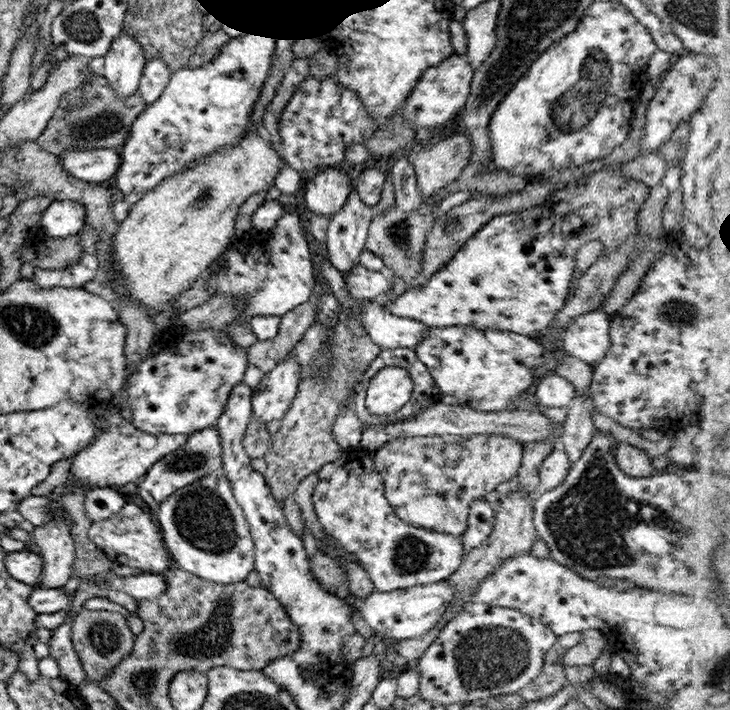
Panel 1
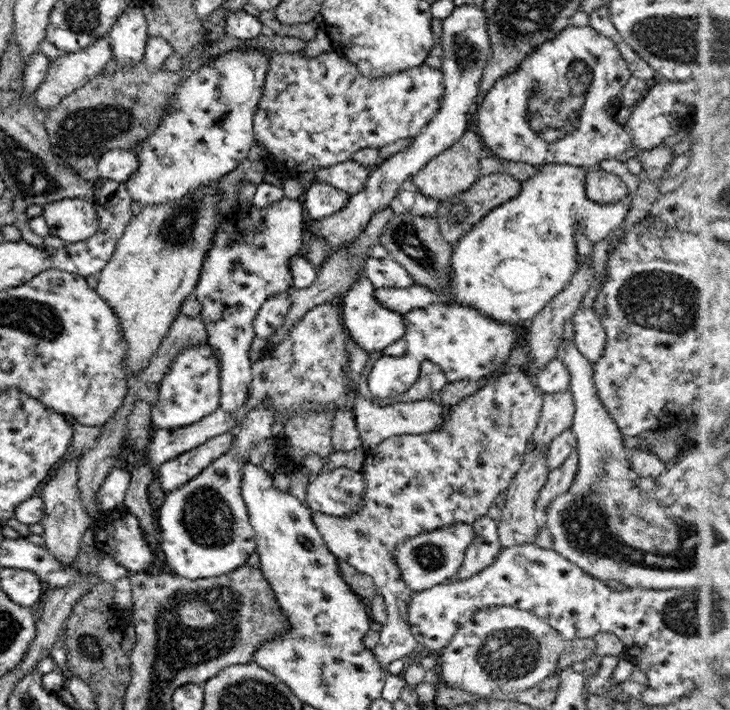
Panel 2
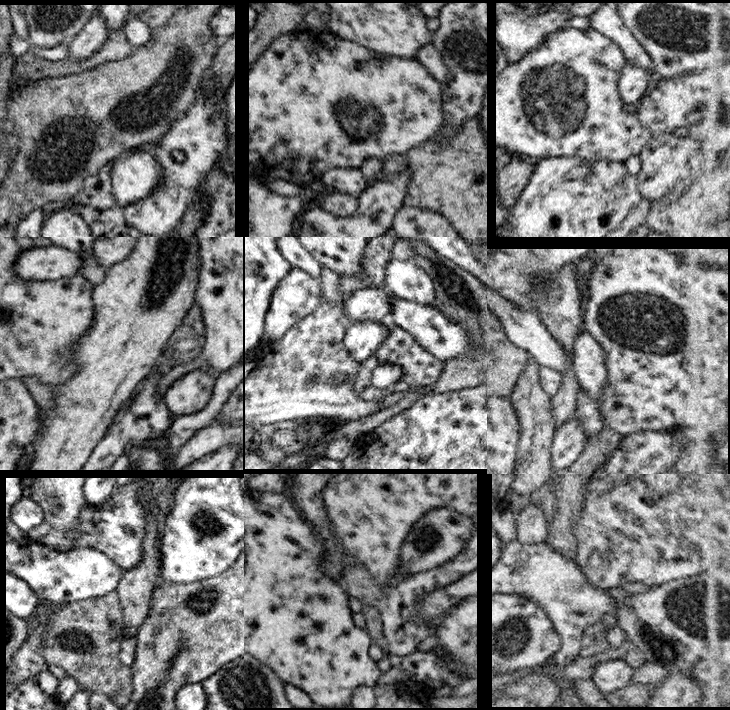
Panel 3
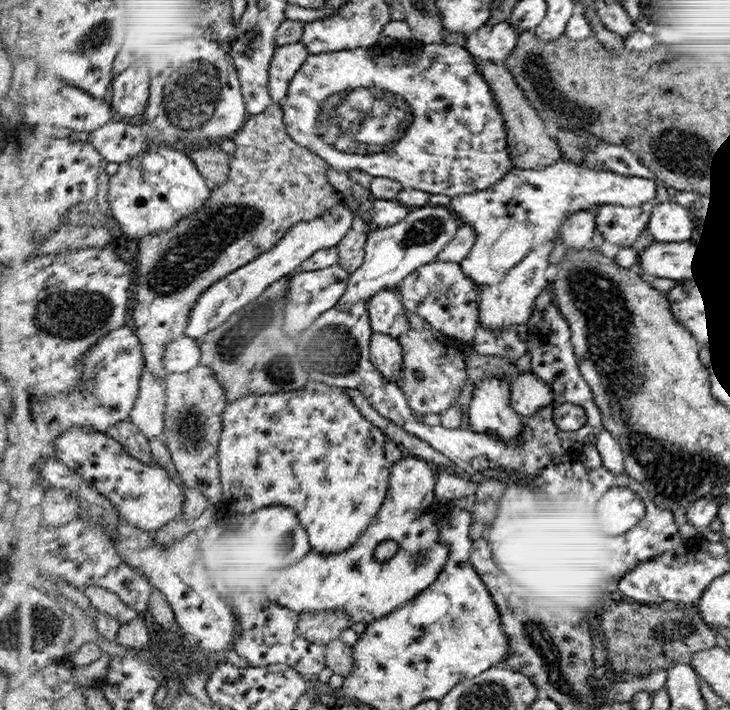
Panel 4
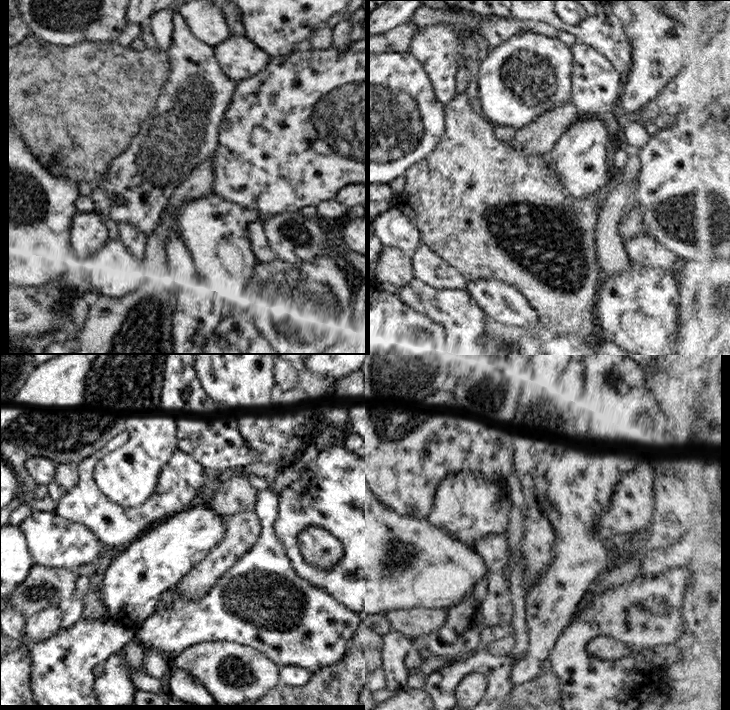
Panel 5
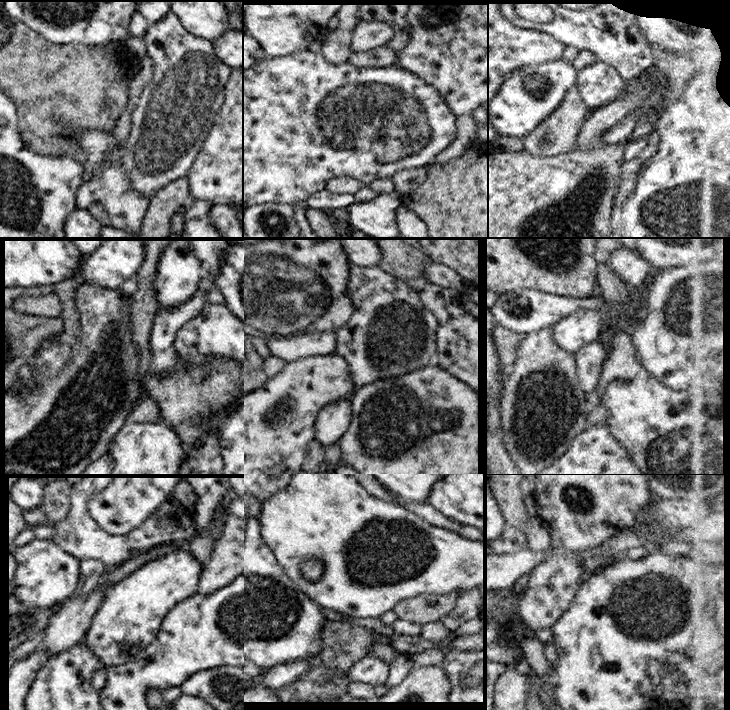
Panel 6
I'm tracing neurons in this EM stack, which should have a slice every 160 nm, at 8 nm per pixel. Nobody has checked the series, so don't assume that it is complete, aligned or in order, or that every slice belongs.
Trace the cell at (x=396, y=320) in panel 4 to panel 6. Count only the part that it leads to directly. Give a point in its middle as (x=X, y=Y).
(x=314, y=344)

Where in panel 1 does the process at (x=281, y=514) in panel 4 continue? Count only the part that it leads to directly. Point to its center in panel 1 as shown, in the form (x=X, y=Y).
(x=348, y=498)

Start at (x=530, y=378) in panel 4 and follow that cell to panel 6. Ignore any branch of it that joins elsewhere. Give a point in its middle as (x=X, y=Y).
(x=256, y=442)

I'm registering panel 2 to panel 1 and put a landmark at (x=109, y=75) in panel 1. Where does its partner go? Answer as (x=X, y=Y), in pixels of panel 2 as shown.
(x=111, y=70)

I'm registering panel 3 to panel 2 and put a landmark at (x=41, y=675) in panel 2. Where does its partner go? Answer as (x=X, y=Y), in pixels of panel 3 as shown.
(x=42, y=682)

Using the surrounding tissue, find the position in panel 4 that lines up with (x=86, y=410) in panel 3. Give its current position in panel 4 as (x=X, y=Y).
(x=639, y=415)

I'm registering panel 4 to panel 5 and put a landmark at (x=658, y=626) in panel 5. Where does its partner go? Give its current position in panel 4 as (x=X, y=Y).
(x=69, y=640)

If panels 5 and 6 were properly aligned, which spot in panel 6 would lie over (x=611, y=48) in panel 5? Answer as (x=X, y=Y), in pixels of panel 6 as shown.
(x=624, y=55)

